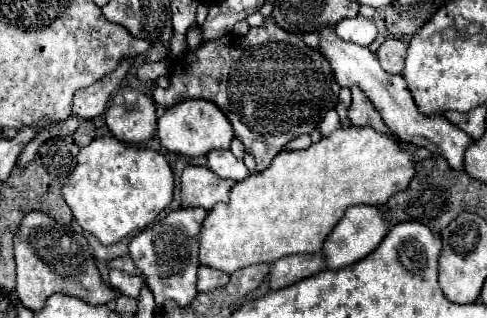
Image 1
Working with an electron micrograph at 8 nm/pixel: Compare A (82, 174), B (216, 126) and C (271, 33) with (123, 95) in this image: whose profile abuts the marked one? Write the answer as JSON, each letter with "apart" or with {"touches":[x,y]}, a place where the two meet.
{"A":{"touches":[126,142]},"B":{"touches":[156,125]},"C":{"touches":[154,101]}}

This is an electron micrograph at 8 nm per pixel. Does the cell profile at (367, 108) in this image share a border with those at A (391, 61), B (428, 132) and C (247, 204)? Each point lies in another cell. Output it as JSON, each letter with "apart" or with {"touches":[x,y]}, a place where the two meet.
{"A":"apart","B":{"touches":[373,104]},"C":{"touches":[370,127]}}

